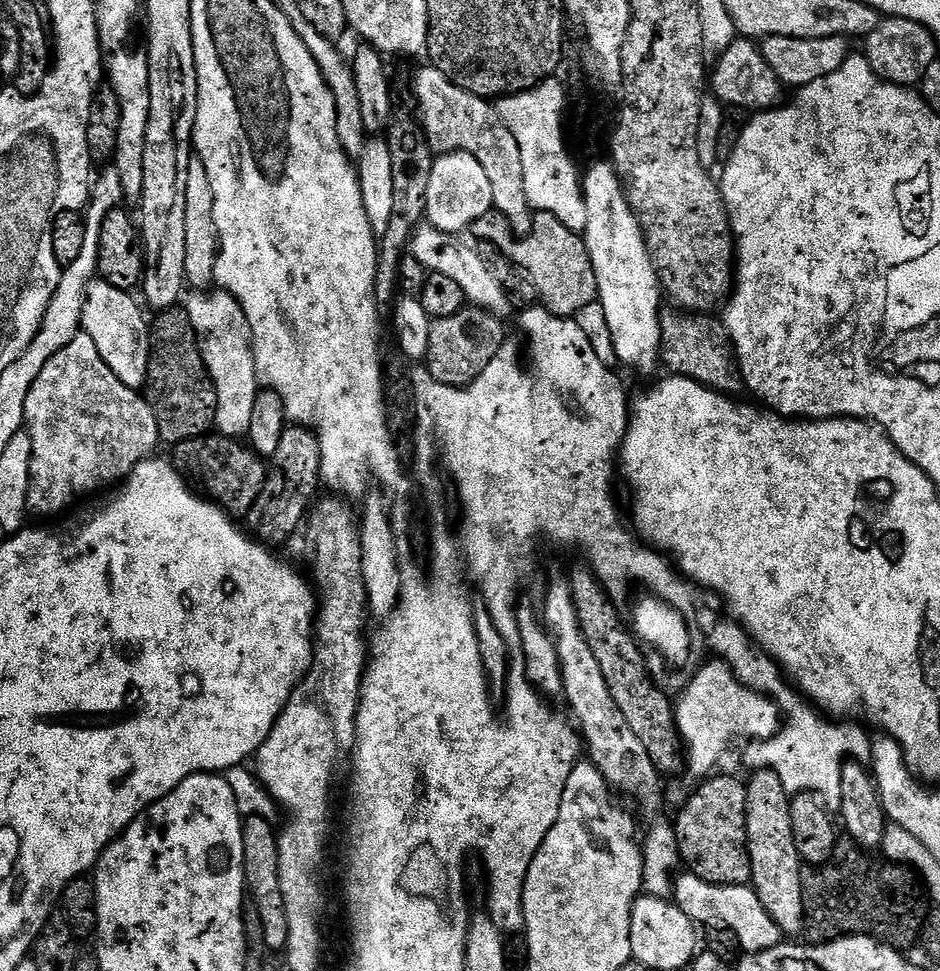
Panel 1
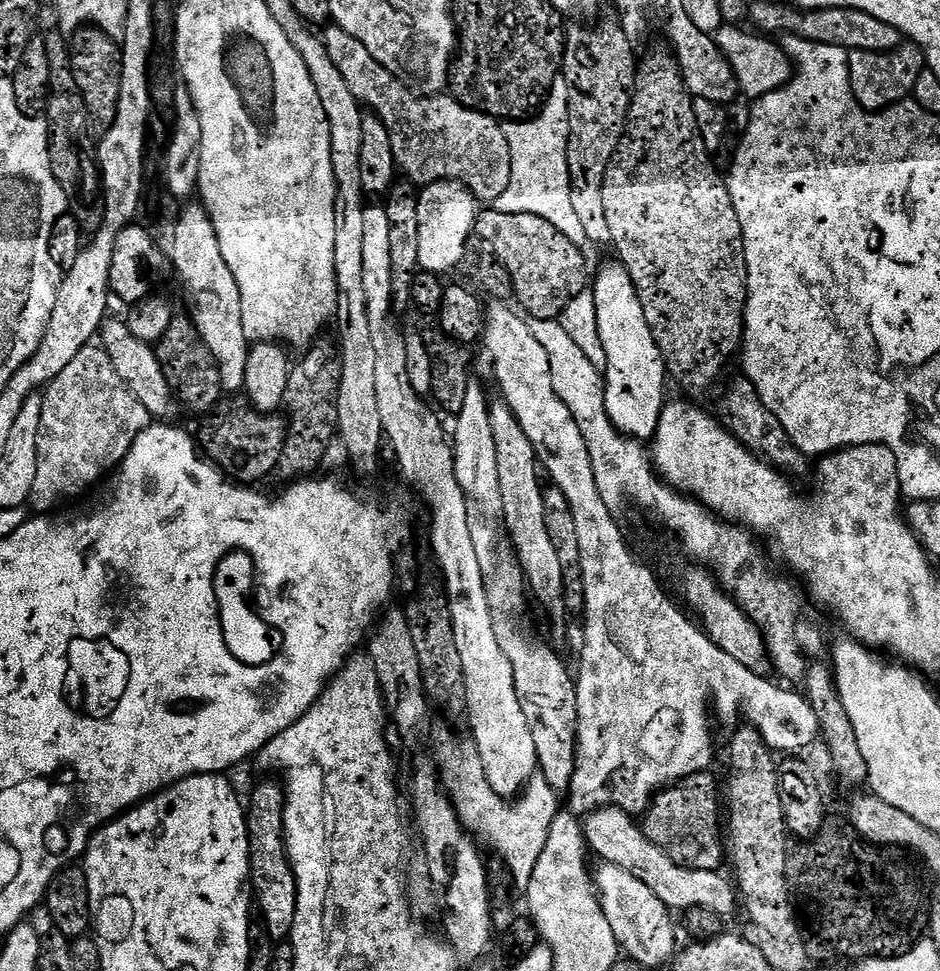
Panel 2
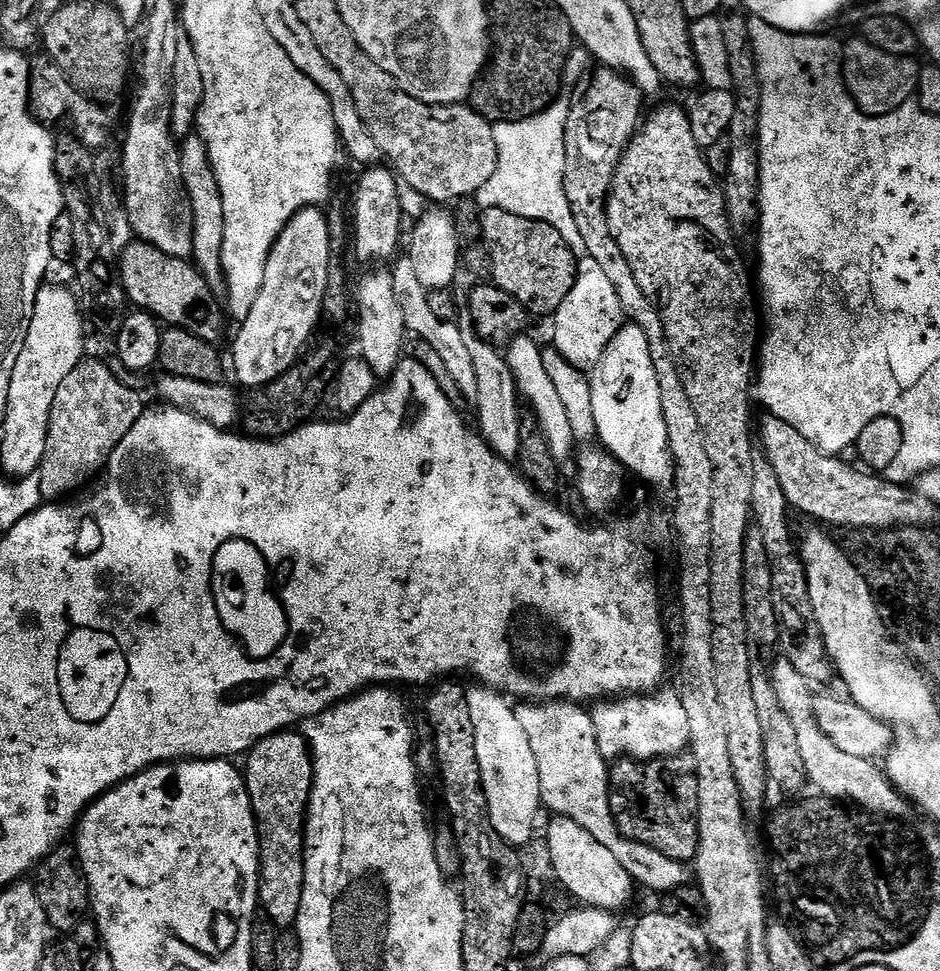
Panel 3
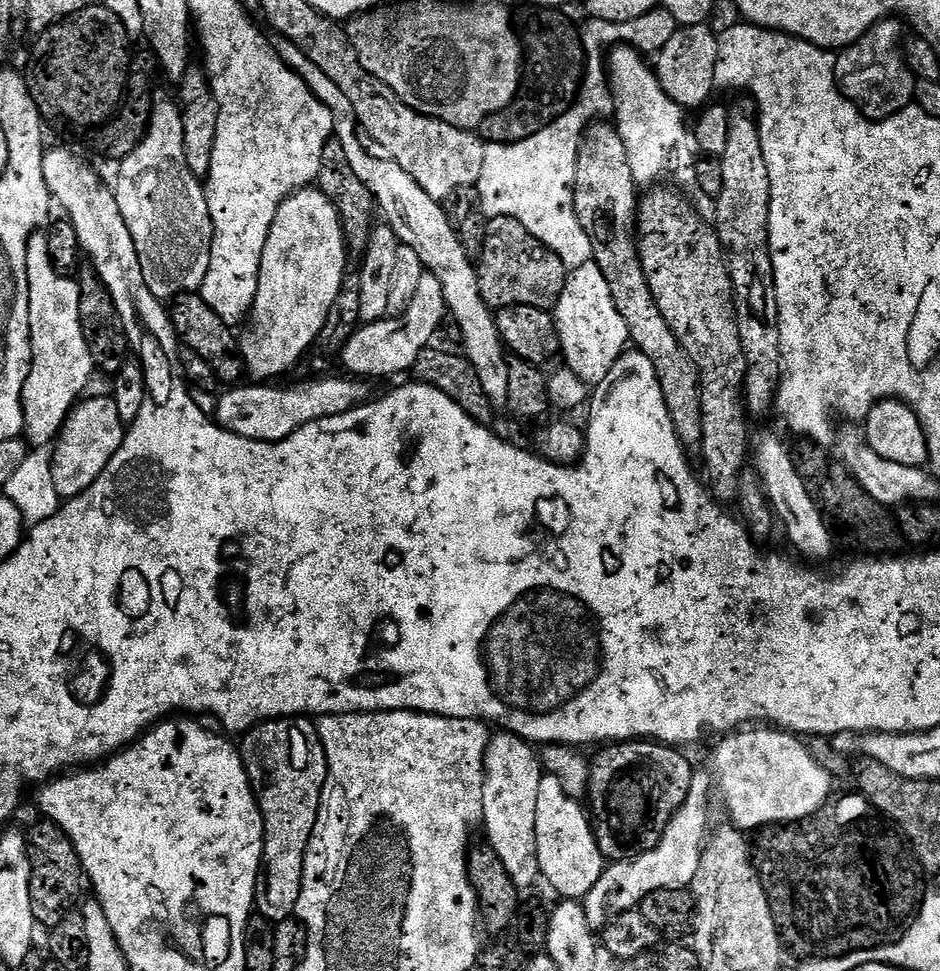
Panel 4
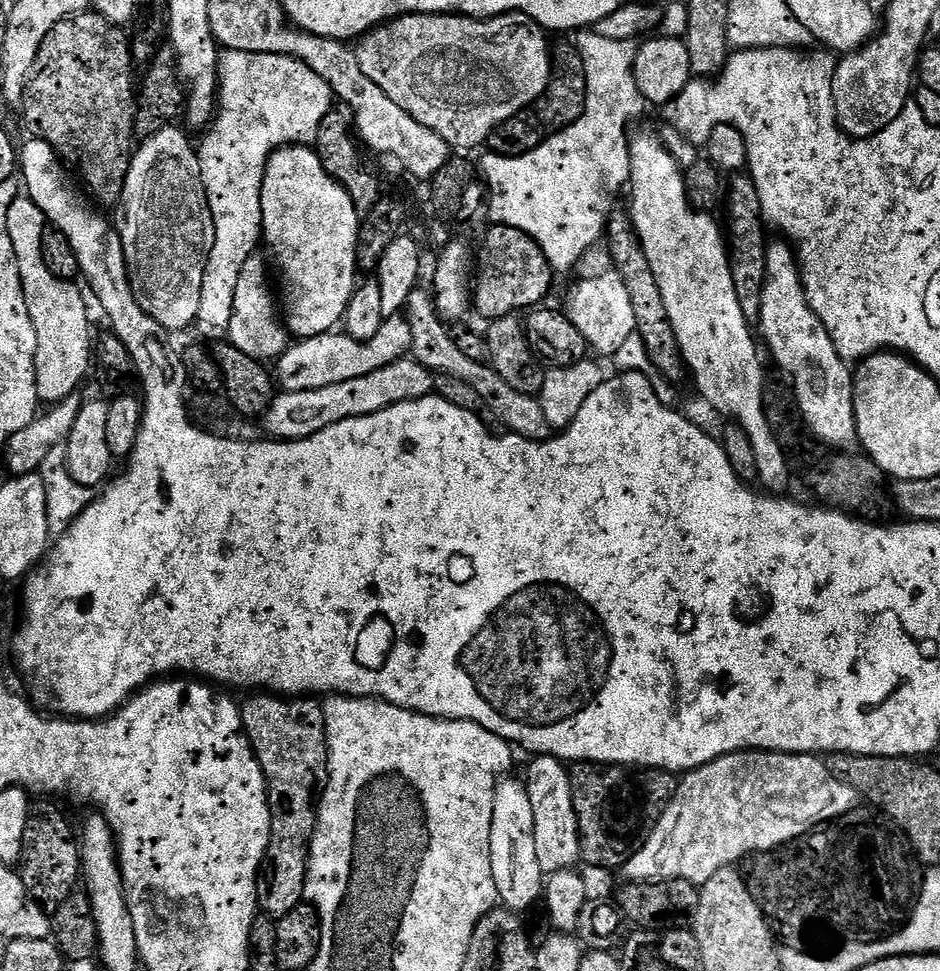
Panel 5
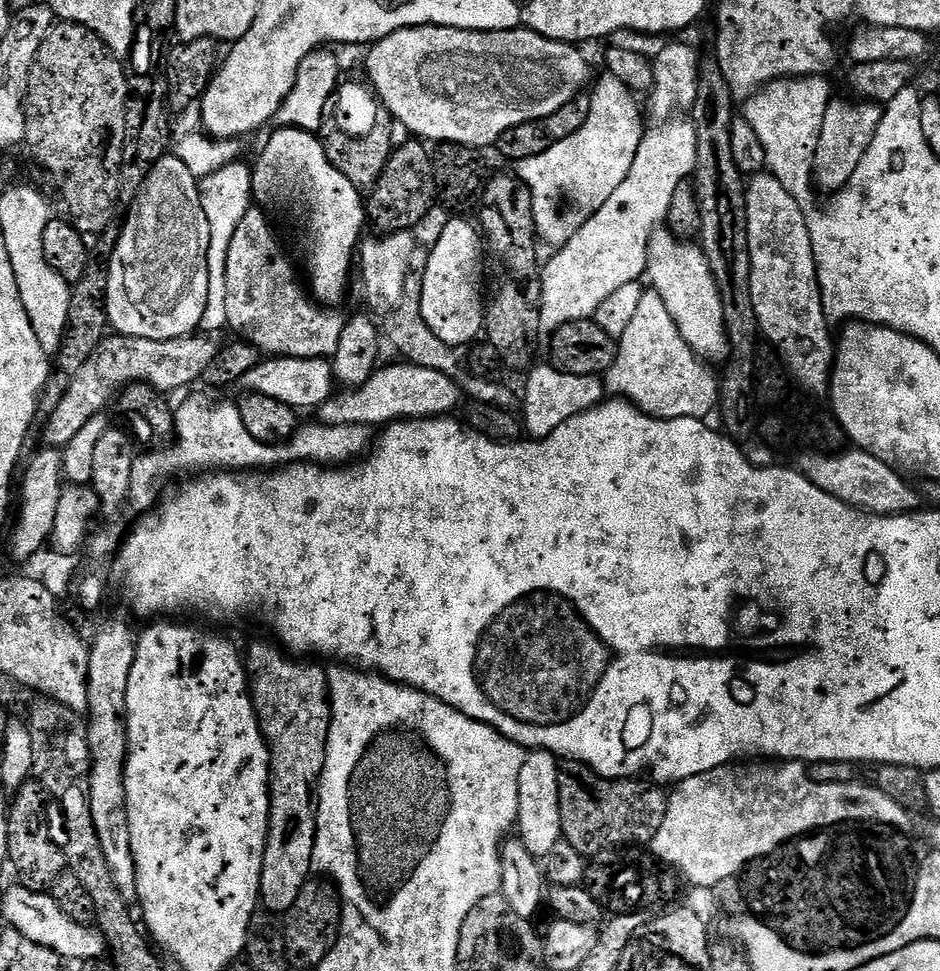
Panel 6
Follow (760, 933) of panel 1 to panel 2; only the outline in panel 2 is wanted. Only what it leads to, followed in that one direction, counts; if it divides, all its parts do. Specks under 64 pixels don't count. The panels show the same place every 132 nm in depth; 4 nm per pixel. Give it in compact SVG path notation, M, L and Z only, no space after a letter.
M606 807L597 808L583 821L584 838L587 847L593 853L596 852L601 857L601 861L609 864L616 864L622 870L634 874L658 898L669 908L669 910L687 910L690 908L705 908L714 910L718 915L731 917L732 907L737 907L738 892L733 881L720 876L719 871L707 872L706 870L694 870L693 868L683 868L680 864L675 864L665 852L660 849L659 844L650 842L644 836L644 829L639 823L632 824L633 817L620 808Z

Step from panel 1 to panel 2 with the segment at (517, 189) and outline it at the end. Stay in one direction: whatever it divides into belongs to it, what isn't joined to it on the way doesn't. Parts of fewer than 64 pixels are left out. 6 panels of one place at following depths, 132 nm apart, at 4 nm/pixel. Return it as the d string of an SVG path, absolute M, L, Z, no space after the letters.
M339 26L329 27L328 30L328 33L323 33L322 39L332 60L342 70L354 98L361 105L372 107L369 109L388 127L396 167L403 175L405 172L409 176L405 177L413 185L458 180L471 189L472 195L480 202L495 202L506 194L506 188L510 186L512 159L501 121L485 112L464 107L451 94L417 94L401 77L386 70L382 62L373 58L358 38Z

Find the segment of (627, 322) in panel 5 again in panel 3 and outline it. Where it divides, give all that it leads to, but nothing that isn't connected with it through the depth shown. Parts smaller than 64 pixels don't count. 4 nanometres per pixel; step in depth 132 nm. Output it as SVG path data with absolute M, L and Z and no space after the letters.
M583 257L577 263L577 277L565 302L554 313L554 344L562 353L563 358L573 367L568 372L568 388L566 387L566 403L570 414L570 426L581 441L593 439L594 425L592 423L592 385L589 377L580 372L593 373L600 365L609 343L615 337L618 323L614 320L615 309L612 307L614 286L610 278L603 273L602 266L588 257Z

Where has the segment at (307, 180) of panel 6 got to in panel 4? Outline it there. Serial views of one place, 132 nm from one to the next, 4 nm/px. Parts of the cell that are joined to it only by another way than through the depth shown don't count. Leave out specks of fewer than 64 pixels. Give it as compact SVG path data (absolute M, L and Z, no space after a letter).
M316 186L301 188L287 196L282 206L278 206L278 214L270 226L266 246L260 255L258 290L250 313L252 325L245 330L244 336L242 332L239 337L240 357L244 359L247 375L253 381L275 381L275 376L290 371L303 358L304 351L311 344L313 347L317 343L324 329L326 314L330 314L330 306L334 306L334 298L338 298L344 286L344 267L349 267L349 264L348 248L344 244L344 227L330 198Z

